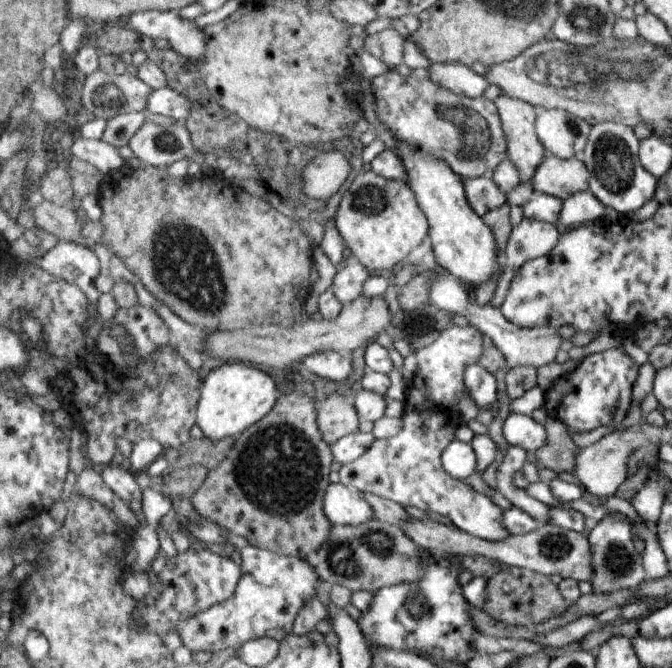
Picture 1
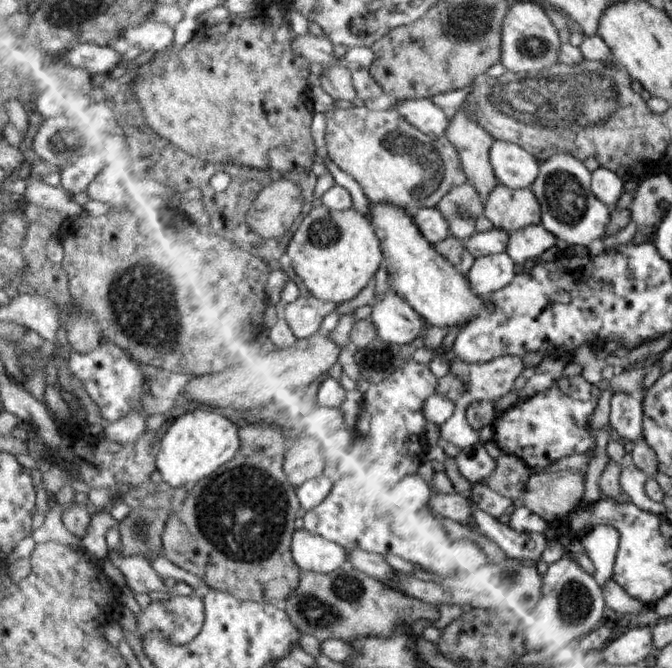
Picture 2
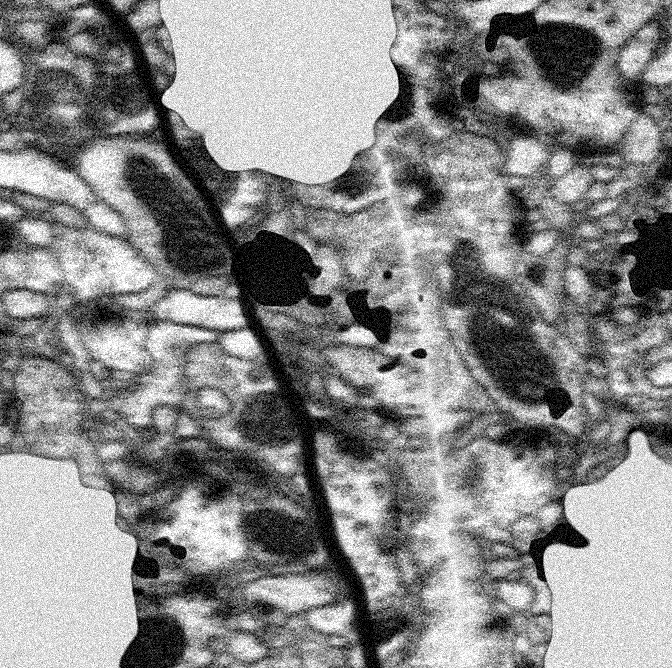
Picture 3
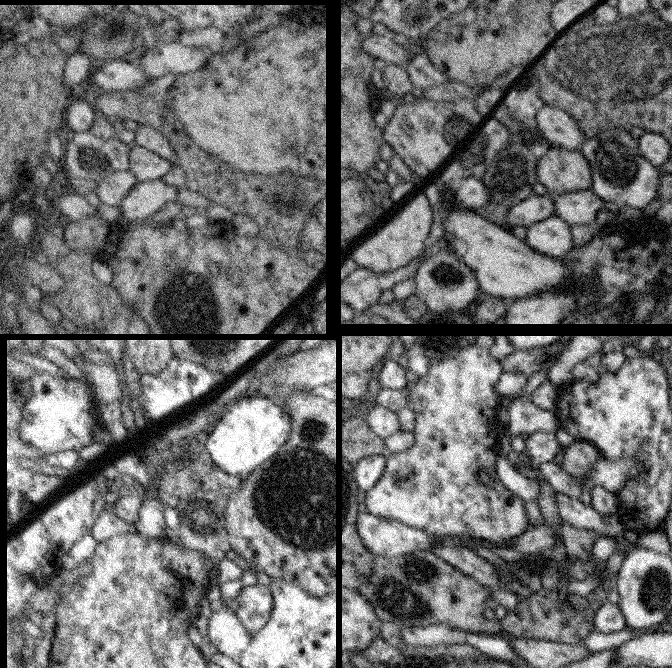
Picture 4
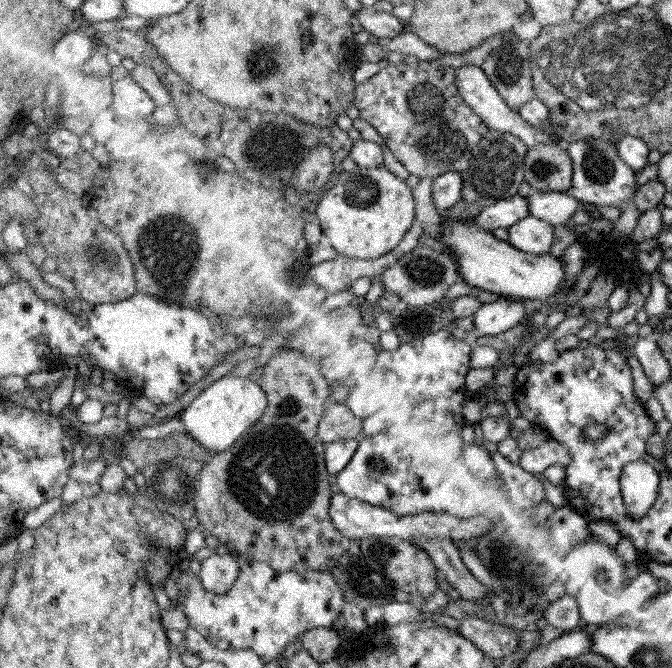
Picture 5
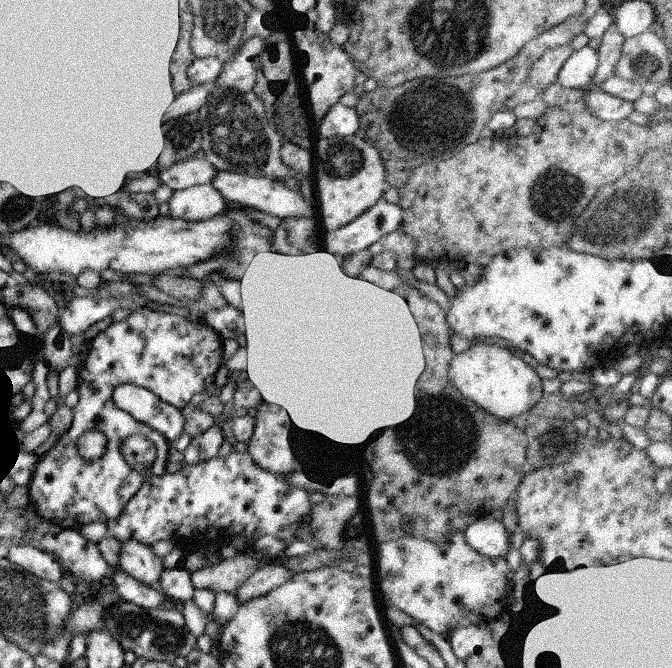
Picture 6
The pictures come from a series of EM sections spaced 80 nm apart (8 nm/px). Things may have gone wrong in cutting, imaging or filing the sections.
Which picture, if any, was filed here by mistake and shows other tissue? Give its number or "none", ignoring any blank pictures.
3

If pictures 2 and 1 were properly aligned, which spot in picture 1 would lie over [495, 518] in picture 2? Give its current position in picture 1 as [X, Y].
[536, 486]

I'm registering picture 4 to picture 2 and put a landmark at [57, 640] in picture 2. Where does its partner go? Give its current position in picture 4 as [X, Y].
[133, 640]

